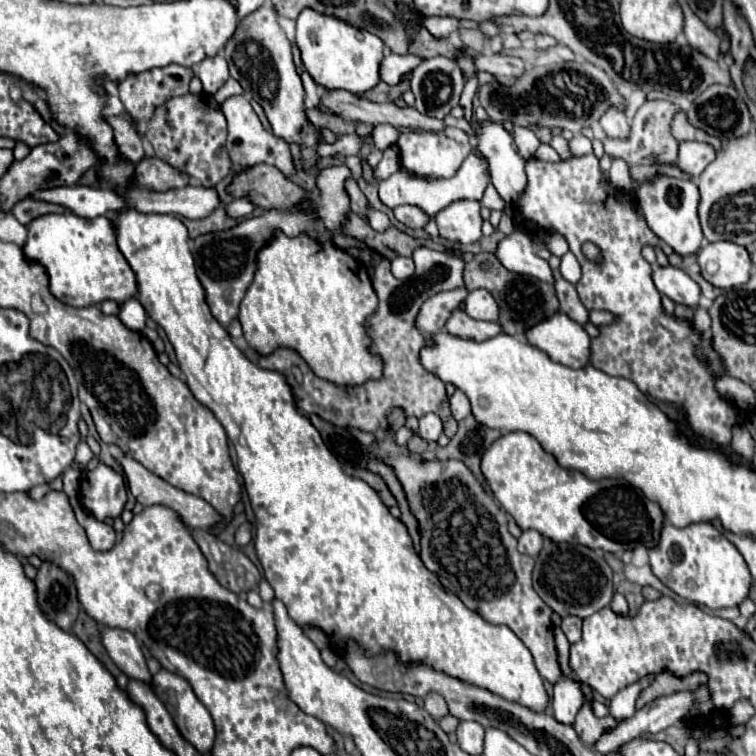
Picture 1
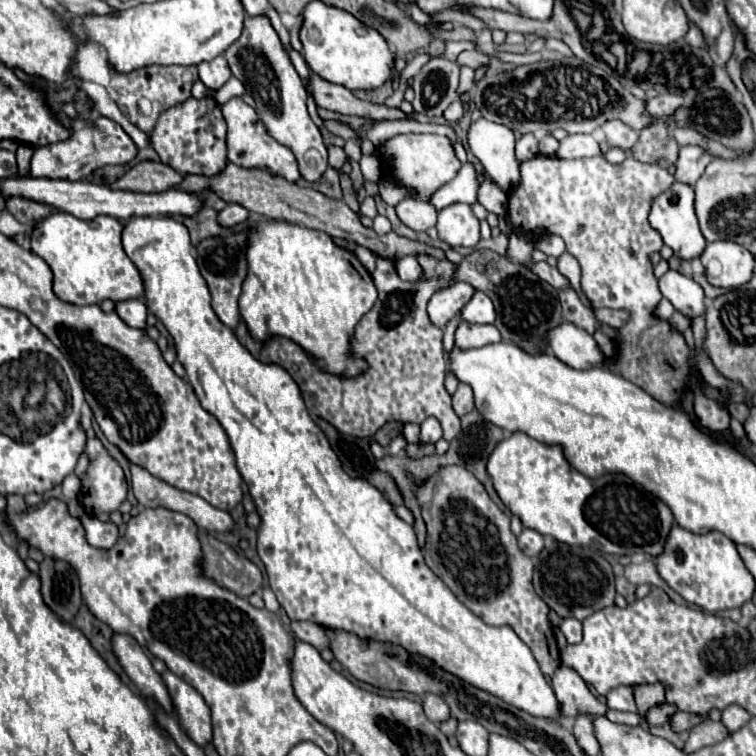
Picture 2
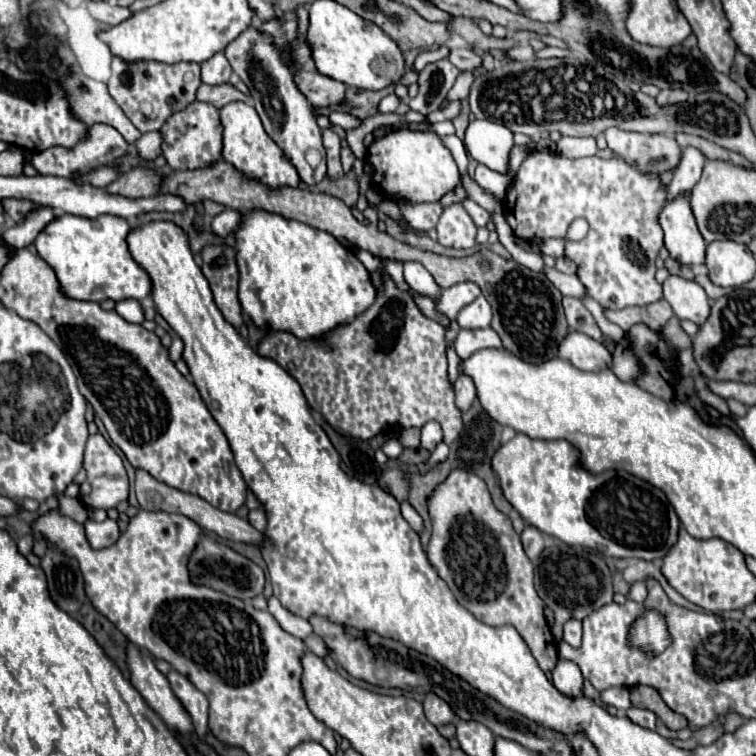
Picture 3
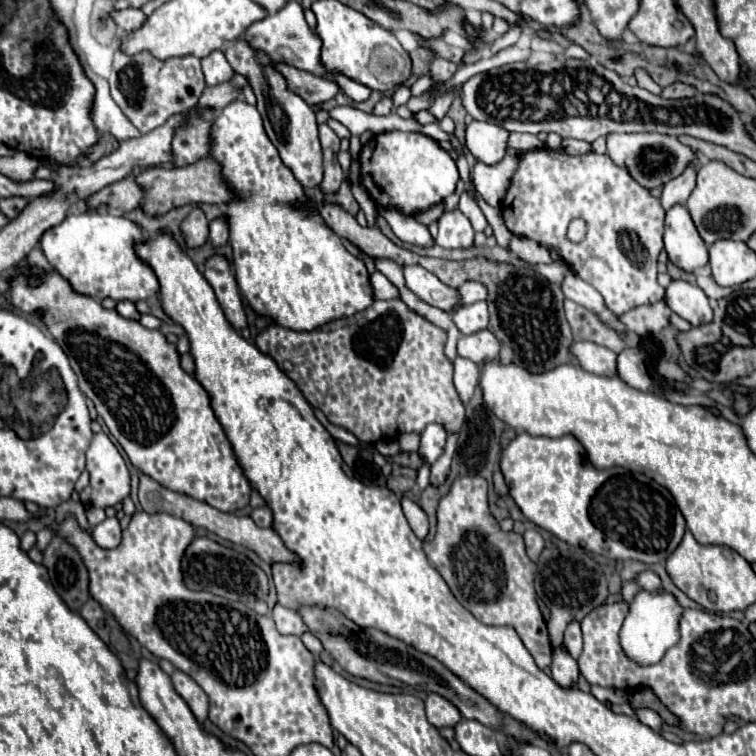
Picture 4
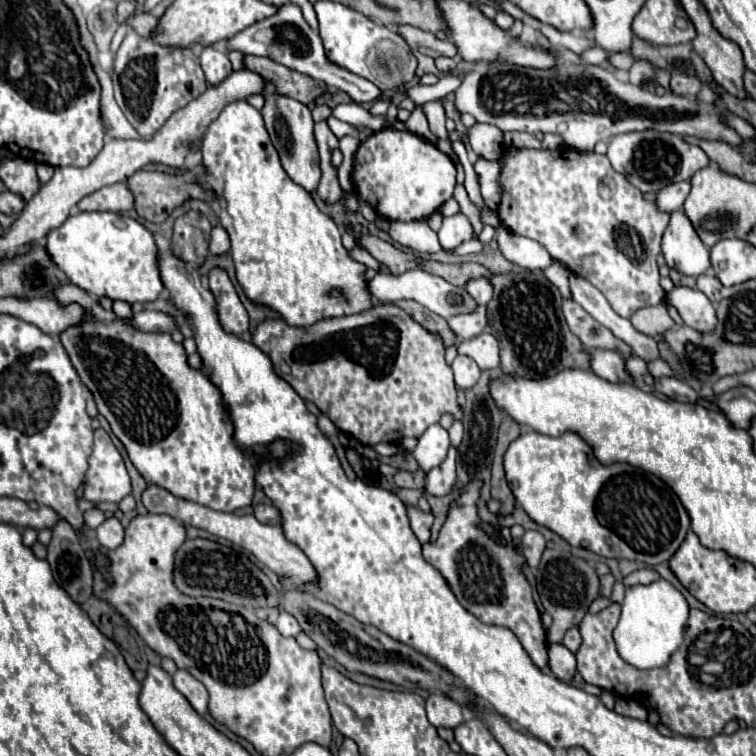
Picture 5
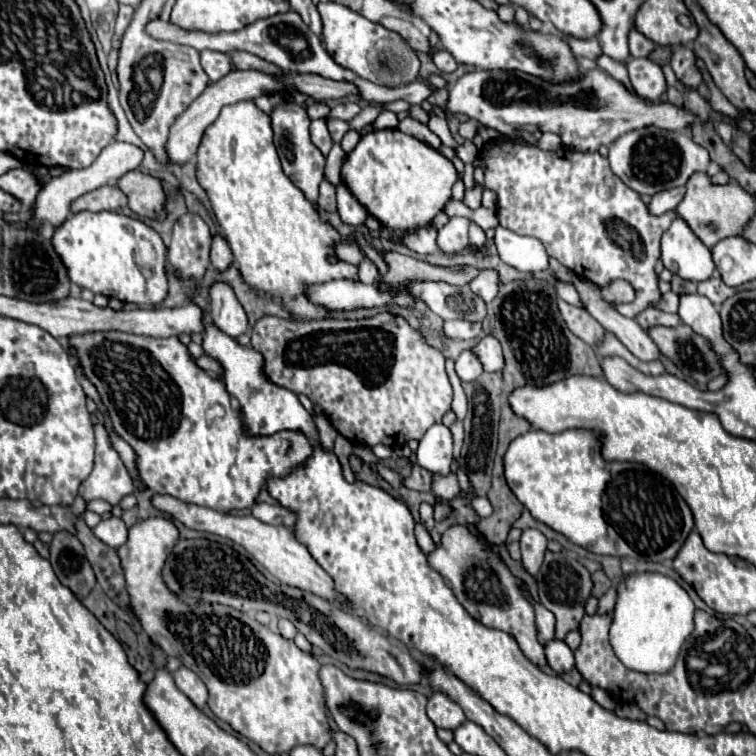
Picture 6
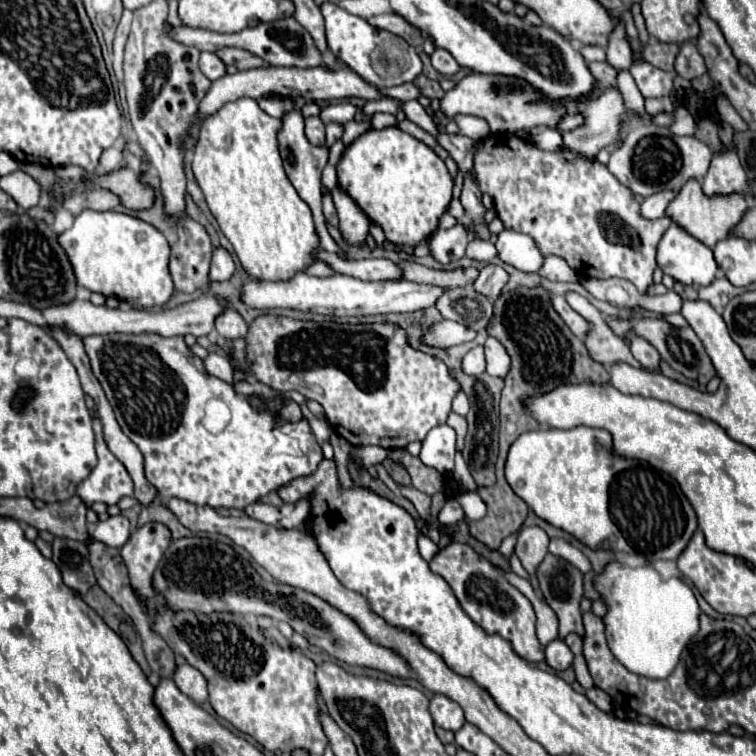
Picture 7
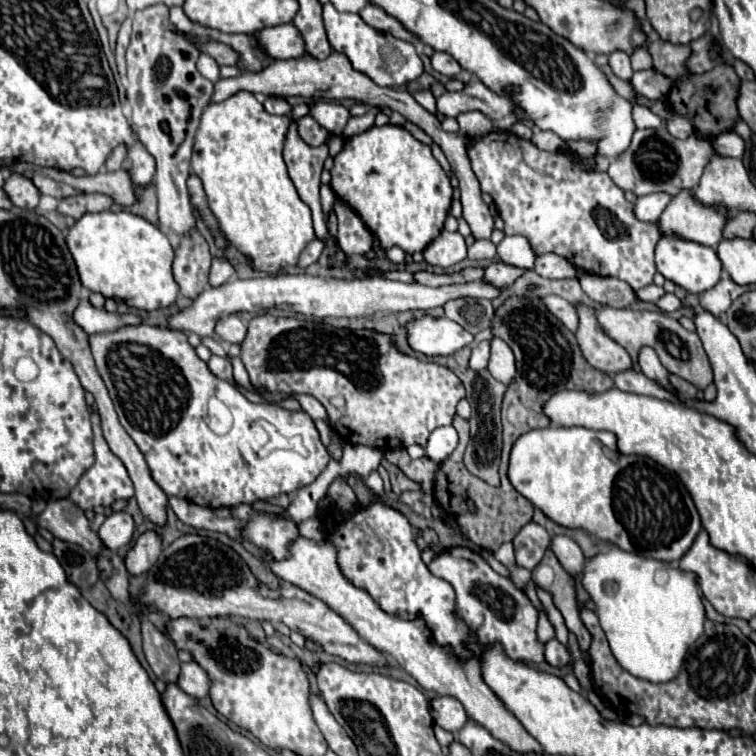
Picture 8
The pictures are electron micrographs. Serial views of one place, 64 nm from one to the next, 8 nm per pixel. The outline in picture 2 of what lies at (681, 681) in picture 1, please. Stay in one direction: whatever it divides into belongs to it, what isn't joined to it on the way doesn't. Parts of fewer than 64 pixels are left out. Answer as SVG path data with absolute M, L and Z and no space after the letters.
M642 684L634 686L634 700L638 706L638 712L648 712L654 706L660 706L664 702L666 688L662 684Z

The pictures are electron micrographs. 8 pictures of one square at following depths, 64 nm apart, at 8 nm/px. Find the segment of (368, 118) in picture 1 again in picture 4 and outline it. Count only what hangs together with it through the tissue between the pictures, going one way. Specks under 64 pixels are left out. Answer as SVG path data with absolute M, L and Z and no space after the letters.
M274 62L274 68L284 76L288 90L298 94L310 106L326 102L338 92L338 86L334 86L334 82L326 82L326 78L314 78L314 74L294 70L282 62Z

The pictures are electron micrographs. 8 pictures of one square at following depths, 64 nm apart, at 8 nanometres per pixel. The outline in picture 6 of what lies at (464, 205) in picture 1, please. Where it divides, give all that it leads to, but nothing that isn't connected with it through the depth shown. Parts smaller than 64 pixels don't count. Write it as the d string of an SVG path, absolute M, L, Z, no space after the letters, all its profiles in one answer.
M452 218L444 228L438 230L438 248L446 254L446 256L454 256L460 250L464 250L470 242L468 242L468 226L470 220L468 218Z

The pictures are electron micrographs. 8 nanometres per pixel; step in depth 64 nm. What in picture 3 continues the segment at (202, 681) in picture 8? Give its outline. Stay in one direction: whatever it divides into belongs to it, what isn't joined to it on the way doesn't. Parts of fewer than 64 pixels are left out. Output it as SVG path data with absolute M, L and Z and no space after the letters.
M172 670L168 674L168 680L170 680L174 694L178 696L178 700L184 704L184 708L192 716L192 722L194 722L194 728L198 730L198 736L204 738L204 734L208 730L208 698L186 676L182 676L176 670Z

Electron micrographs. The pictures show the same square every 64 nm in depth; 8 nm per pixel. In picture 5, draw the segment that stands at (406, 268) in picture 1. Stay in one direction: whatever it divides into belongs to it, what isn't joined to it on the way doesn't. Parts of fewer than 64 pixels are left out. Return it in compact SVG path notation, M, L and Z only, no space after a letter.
M410 270L410 272L406 272L398 278L392 278L392 280L389 280L388 273L377 272L376 276L368 282L368 289L372 297L382 302L396 302L396 300L402 300L402 298L416 300L416 302L420 302L422 306L426 306L428 310L432 310L434 314L438 314L446 320L456 316L456 314L470 314L478 308L476 300L464 288L448 284L446 280L442 280L438 276L432 276L432 274L426 274L424 270Z

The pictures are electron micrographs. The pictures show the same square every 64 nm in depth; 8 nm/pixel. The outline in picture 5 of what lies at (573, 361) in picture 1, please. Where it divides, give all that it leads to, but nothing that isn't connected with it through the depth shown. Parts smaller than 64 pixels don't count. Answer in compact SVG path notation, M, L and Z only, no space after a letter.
M588 350L592 356L592 372L614 384L632 384L632 378L624 366L622 354L614 350Z

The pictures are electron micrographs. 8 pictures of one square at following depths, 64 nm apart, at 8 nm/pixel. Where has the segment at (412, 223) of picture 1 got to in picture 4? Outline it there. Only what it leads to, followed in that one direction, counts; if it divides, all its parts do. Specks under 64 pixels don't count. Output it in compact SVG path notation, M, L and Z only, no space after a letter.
M436 204L436 206L432 206L432 208L428 208L428 210L424 210L424 212L420 212L420 214L416 214L414 218L416 220L420 220L422 224L430 224L430 222L434 222L434 220L438 220L440 218L440 214L444 212L444 204Z

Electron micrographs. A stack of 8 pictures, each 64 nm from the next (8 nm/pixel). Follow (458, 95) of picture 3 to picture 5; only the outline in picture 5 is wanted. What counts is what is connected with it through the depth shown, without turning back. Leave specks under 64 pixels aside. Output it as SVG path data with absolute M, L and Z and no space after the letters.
M426 102L422 106L426 118L428 118L428 124L430 124L430 130L432 134L436 134L438 138L448 138L448 132L446 132L446 116L444 116L444 108L440 102Z

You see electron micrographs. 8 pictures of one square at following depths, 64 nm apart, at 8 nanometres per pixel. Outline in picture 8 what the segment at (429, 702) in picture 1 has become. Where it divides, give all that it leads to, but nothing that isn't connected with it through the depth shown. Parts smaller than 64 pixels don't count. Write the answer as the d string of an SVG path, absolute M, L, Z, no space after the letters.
M452 696L434 698L430 702L430 712L432 712L434 724L438 724L440 728L444 728L452 734L456 734L468 722L468 714L466 714L462 702Z

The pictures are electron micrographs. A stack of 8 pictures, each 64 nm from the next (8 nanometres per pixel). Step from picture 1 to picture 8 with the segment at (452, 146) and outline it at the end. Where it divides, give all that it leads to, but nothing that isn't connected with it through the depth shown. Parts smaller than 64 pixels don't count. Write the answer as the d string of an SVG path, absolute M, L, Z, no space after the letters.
M394 124L372 126L362 134L346 138L342 152L334 158L334 166L330 174L332 174L330 188L334 190L334 194L362 218L366 228L374 236L378 236L380 246L384 250L398 246L406 254L422 252L432 240L438 238L440 230L444 228L444 220L448 216L450 202L452 202L450 178L432 156L430 146L418 142L402 126L394 126Z

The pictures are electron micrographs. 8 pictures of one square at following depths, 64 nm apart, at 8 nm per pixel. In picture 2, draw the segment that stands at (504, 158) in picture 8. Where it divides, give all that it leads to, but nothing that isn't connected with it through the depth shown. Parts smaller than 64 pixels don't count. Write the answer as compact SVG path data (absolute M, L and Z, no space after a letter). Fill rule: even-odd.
M538 154L520 164L520 182L508 194L508 220L516 234L524 234L530 240L536 240L542 234L558 234L566 242L566 252L572 254L582 266L580 288L594 302L594 308L624 308L630 312L630 322L618 330L618 356L614 360L606 360L606 366L610 370L622 374L626 380L634 382L662 402L680 400L684 386L688 384L694 390L694 412L700 424L710 432L728 432L730 414L700 392L698 376L688 366L688 346L682 334L676 334L668 322L652 316L656 304L662 300L662 294L656 286L650 256L658 252L664 242L660 232L650 226L648 214L652 208L652 200L666 192L672 182L674 176L670 176L662 166L642 164L630 156L622 164L610 164L600 156L564 160L558 156ZM634 338L640 340L640 346L634 346Z

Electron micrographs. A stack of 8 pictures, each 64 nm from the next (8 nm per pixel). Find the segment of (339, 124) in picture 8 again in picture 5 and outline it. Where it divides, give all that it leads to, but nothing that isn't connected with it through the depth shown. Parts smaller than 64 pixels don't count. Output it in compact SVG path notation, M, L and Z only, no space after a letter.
M356 102L348 104L338 104L334 110L334 116L338 120L344 120L354 126L372 126L372 130L382 130L386 128L386 118L384 116L370 116L366 108L362 108Z

